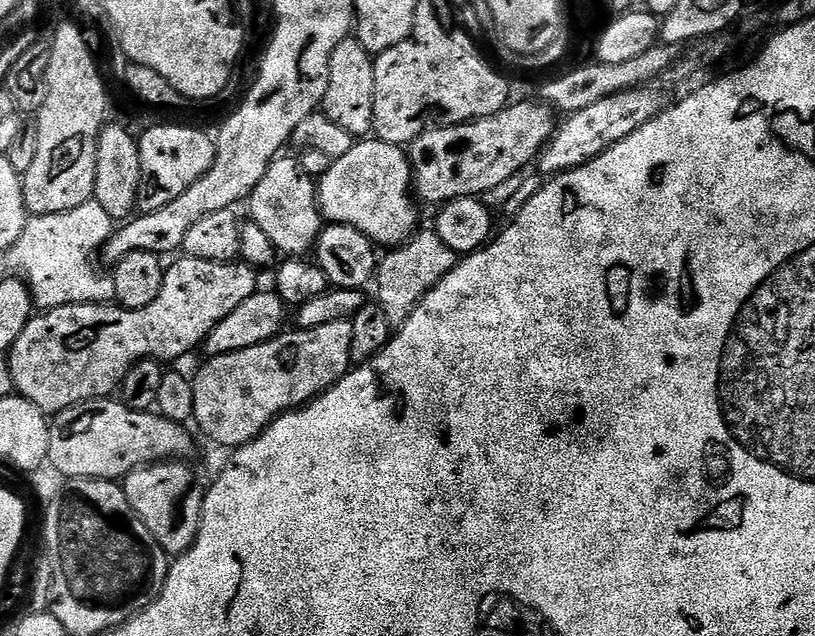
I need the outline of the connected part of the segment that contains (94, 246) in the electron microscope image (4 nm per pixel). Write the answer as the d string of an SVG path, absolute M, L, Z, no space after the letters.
M95 198L82 202L74 210L58 214L32 216L22 230L22 238L7 253L13 273L19 274L31 289L35 307L40 310L61 308L71 304L106 304L115 301L111 275L96 269L95 260L112 236L114 221Z

